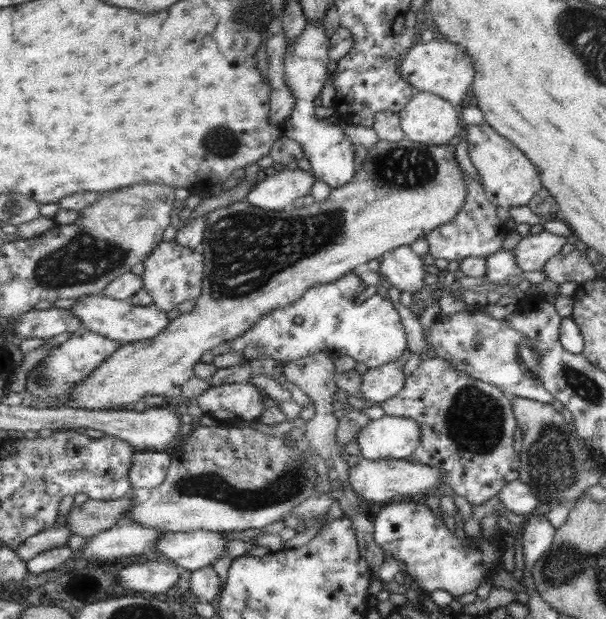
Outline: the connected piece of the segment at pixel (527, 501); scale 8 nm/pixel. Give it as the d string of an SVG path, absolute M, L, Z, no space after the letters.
M512 480L504 484L497 493L497 498L502 503L502 508L510 510L514 514L528 514L536 508L538 496L530 489L528 484L518 480Z

